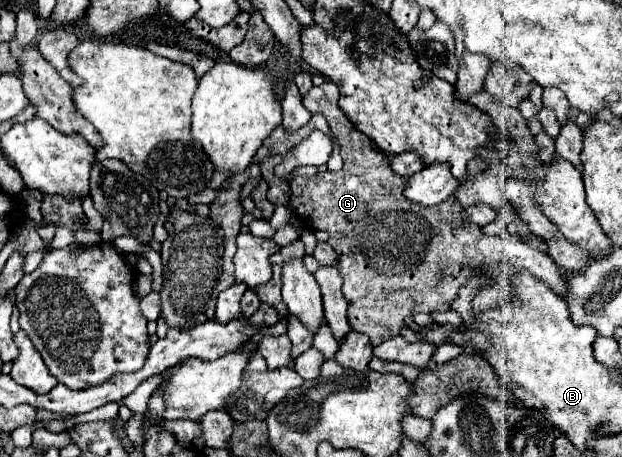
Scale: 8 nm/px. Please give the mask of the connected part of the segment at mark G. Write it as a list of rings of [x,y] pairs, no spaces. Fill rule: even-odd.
[[[325,80],[321,86],[313,86],[303,96],[303,106],[307,110],[321,112],[327,118],[333,136],[341,144],[343,168],[339,172],[329,172],[329,170],[317,172],[311,178],[293,178],[289,182],[291,186],[289,202],[307,228],[329,232],[327,242],[337,254],[337,268],[345,280],[343,296],[349,302],[347,318],[353,330],[367,334],[371,338],[371,344],[379,346],[387,338],[401,334],[401,330],[407,326],[405,318],[411,318],[417,312],[425,314],[447,312],[459,288],[473,274],[493,280],[499,276],[527,270],[531,272],[531,276],[545,282],[555,294],[561,296],[561,278],[565,278],[565,272],[553,262],[553,258],[549,258],[545,252],[531,248],[517,234],[503,234],[503,236],[481,234],[479,226],[465,224],[461,220],[463,208],[449,200],[427,208],[409,202],[403,196],[405,178],[393,174],[389,166],[389,156],[381,154],[381,150],[377,150],[375,144],[355,128],[355,124],[345,116],[345,112],[337,106],[337,102],[339,102],[339,88],[331,80]]]

